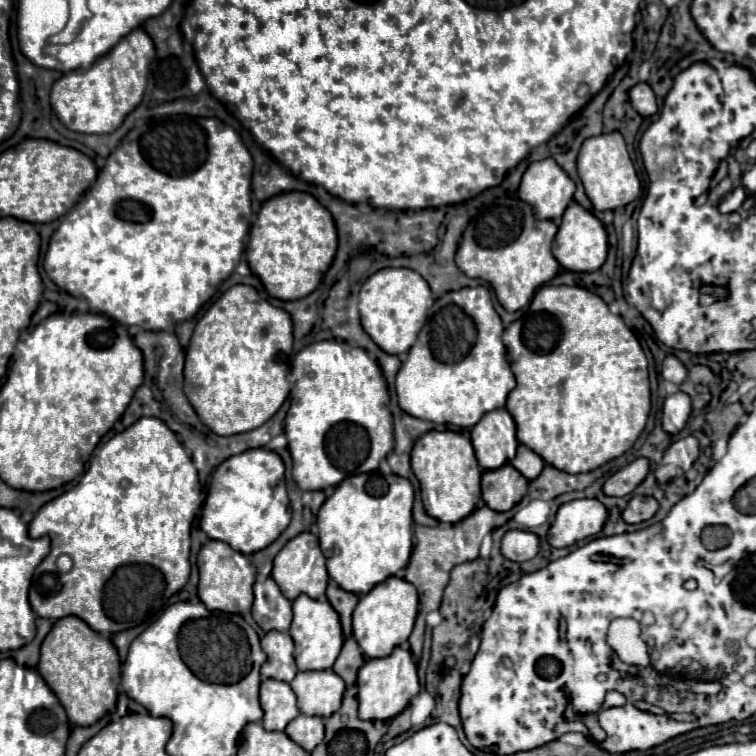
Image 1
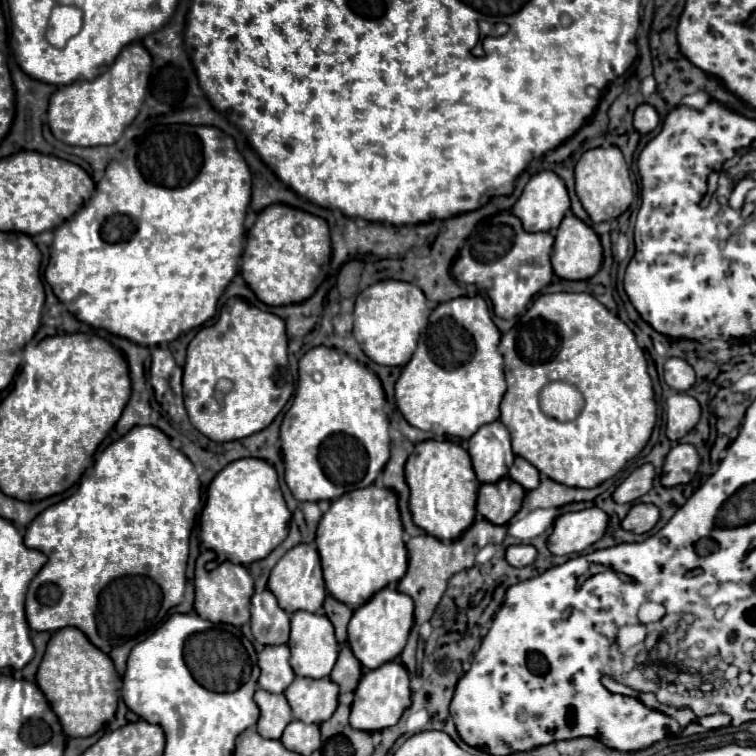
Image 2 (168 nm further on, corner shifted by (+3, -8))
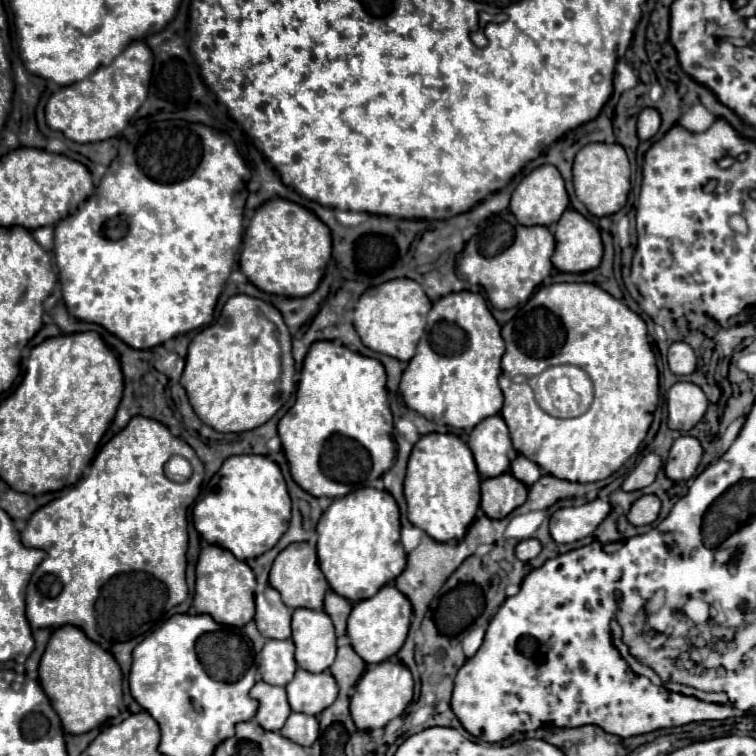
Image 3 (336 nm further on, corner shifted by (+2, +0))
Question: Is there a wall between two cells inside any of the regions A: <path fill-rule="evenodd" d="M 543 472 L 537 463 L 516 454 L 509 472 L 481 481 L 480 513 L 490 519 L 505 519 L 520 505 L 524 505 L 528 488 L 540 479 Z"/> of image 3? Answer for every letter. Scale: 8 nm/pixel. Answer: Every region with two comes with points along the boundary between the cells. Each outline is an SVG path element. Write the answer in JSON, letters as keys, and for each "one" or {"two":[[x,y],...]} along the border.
{"A":{"two":[[508,472],[518,478],[528,487]]}}

